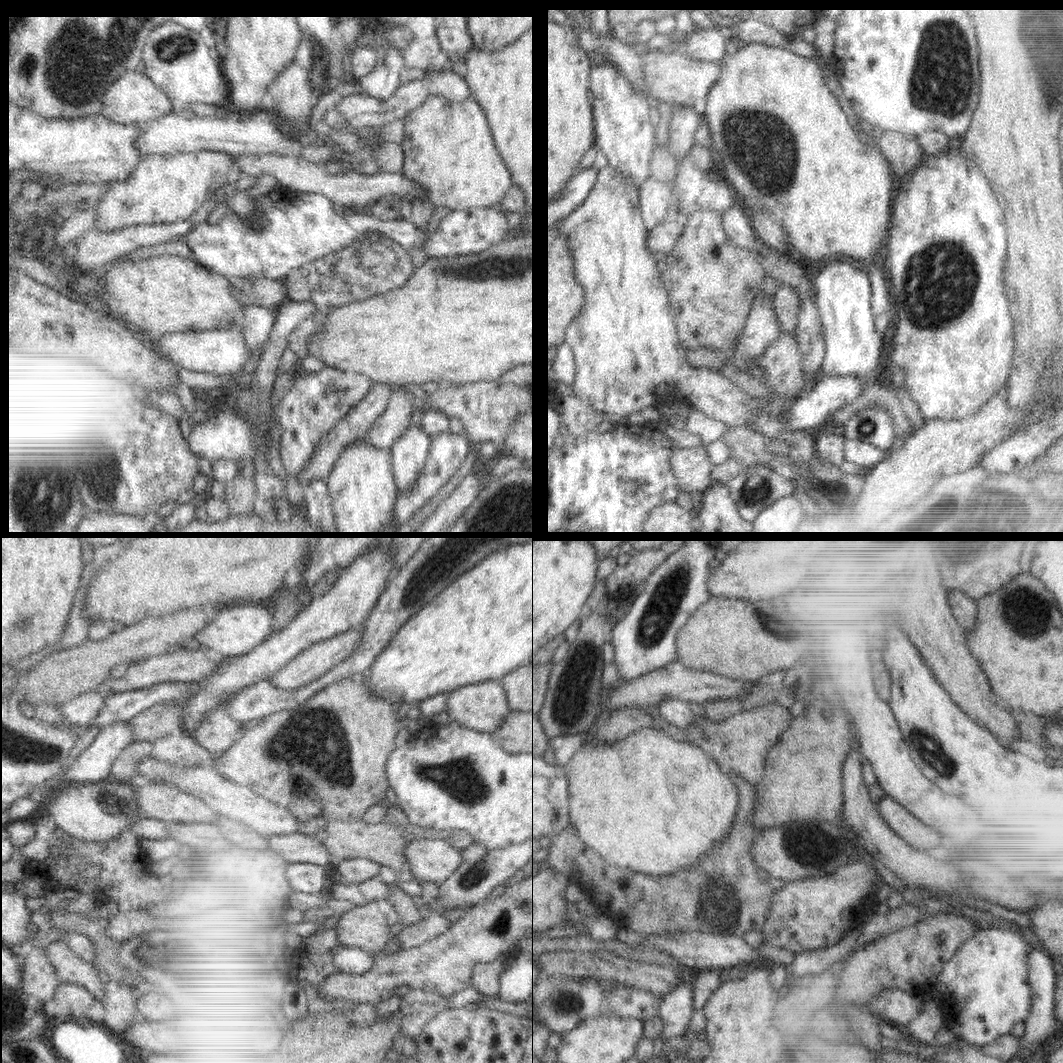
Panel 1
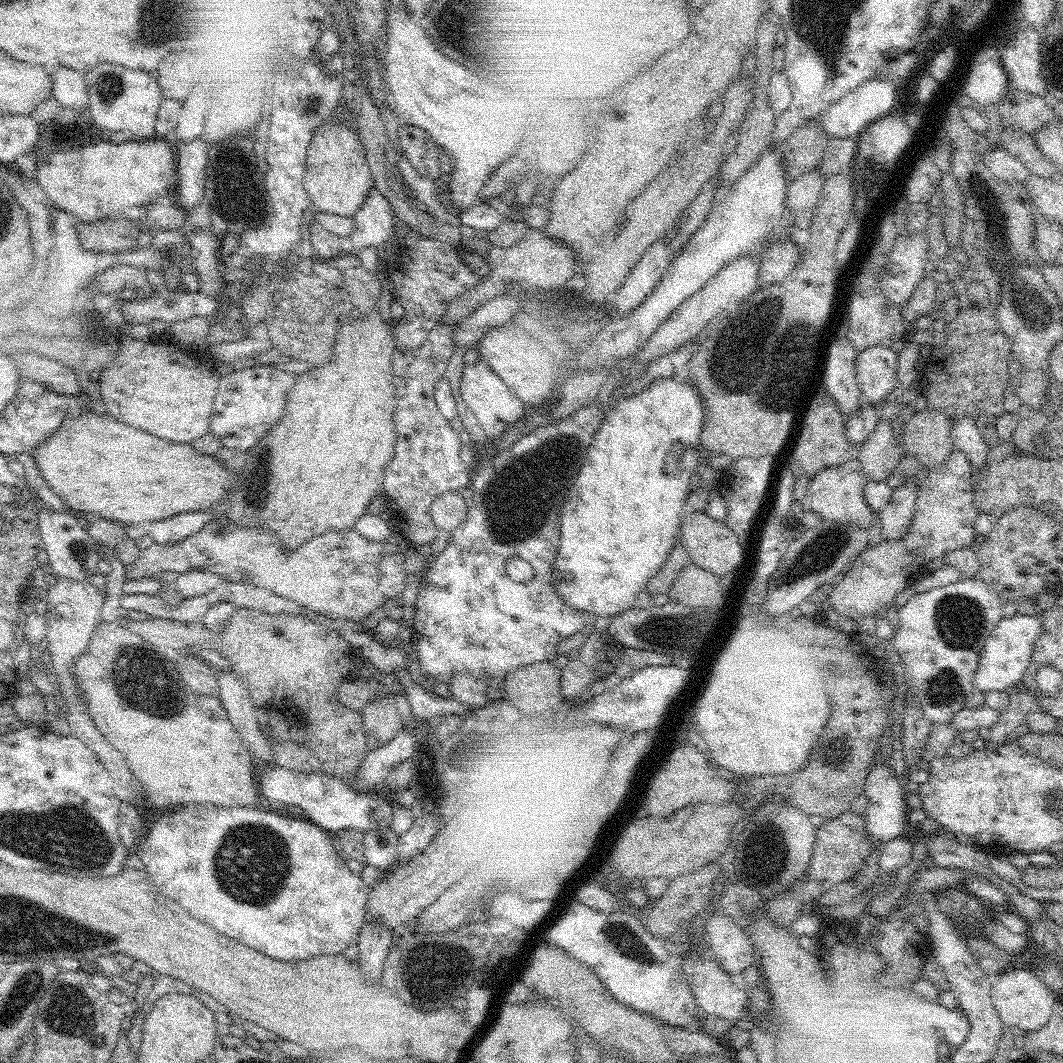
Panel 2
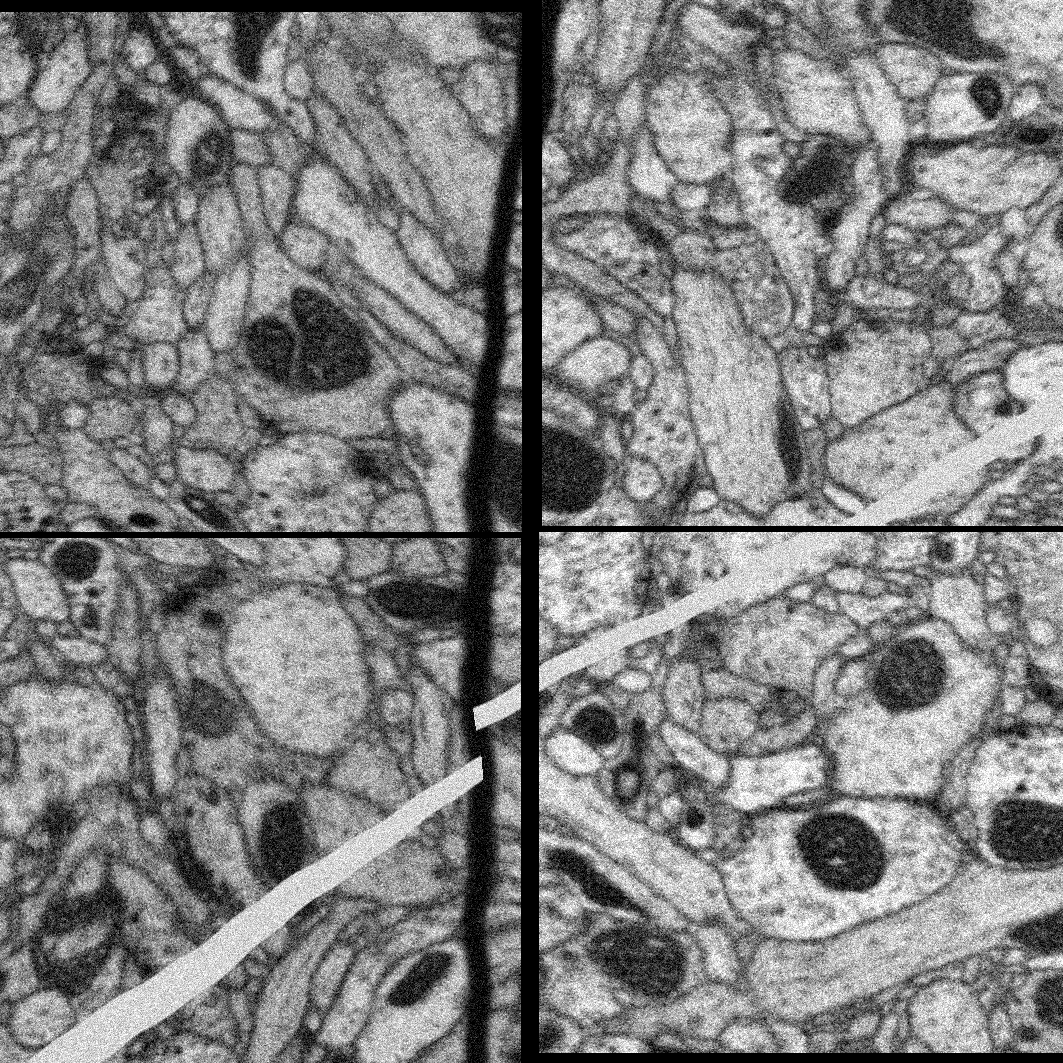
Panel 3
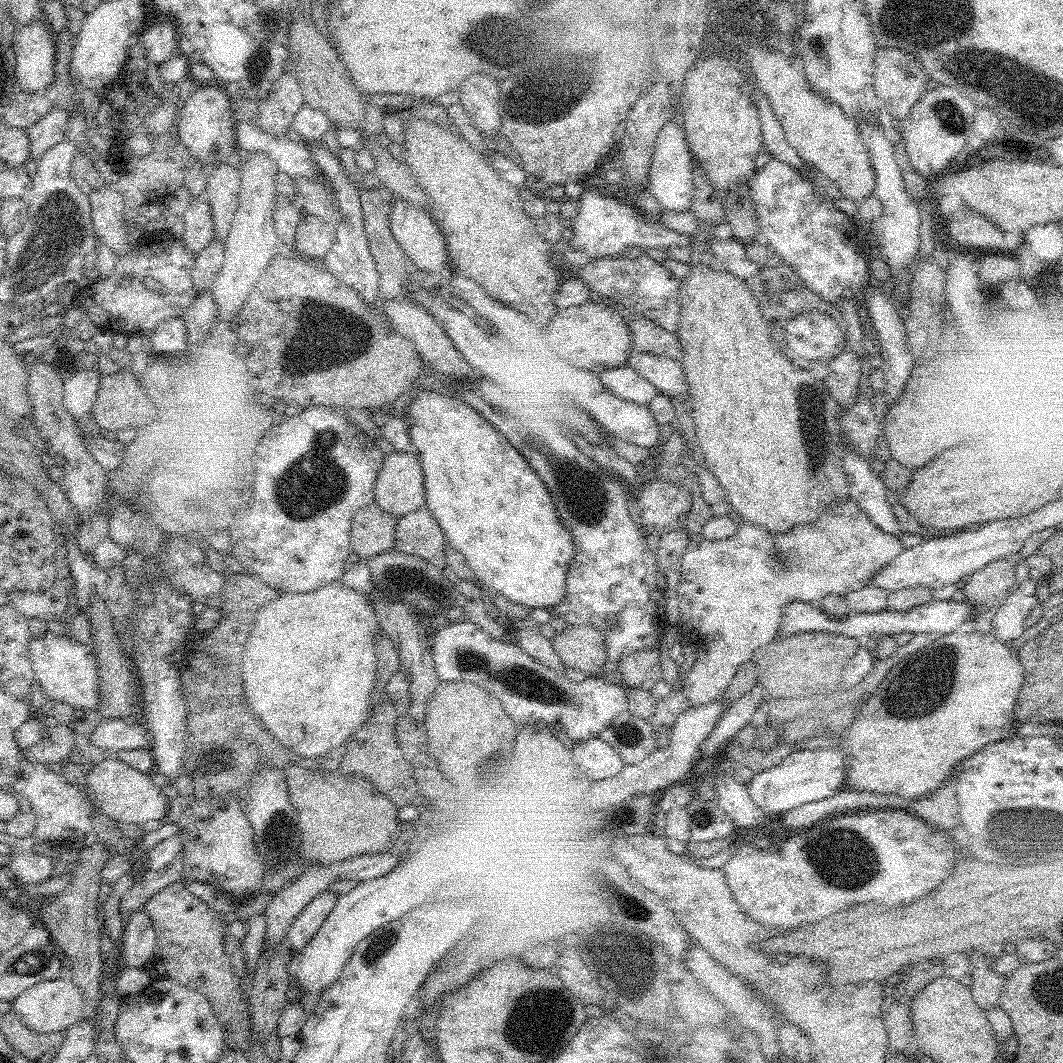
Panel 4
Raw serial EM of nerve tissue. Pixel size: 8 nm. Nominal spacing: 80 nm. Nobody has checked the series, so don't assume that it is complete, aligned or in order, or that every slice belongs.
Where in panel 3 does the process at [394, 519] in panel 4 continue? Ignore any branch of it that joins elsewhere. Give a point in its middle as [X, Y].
[368, 551]

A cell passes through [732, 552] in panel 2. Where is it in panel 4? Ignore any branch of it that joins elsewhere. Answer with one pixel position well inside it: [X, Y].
[401, 487]

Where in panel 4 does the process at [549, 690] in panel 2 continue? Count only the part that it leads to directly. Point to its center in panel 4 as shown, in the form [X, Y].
[585, 647]

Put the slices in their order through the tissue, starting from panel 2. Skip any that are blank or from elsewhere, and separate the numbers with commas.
2, 3, 1, 4

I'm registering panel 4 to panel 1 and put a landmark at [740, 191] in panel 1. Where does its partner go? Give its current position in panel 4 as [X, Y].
[880, 677]

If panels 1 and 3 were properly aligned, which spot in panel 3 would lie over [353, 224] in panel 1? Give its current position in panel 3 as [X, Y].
[808, 278]

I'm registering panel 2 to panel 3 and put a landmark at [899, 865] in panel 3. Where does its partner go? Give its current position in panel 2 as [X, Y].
[199, 874]

